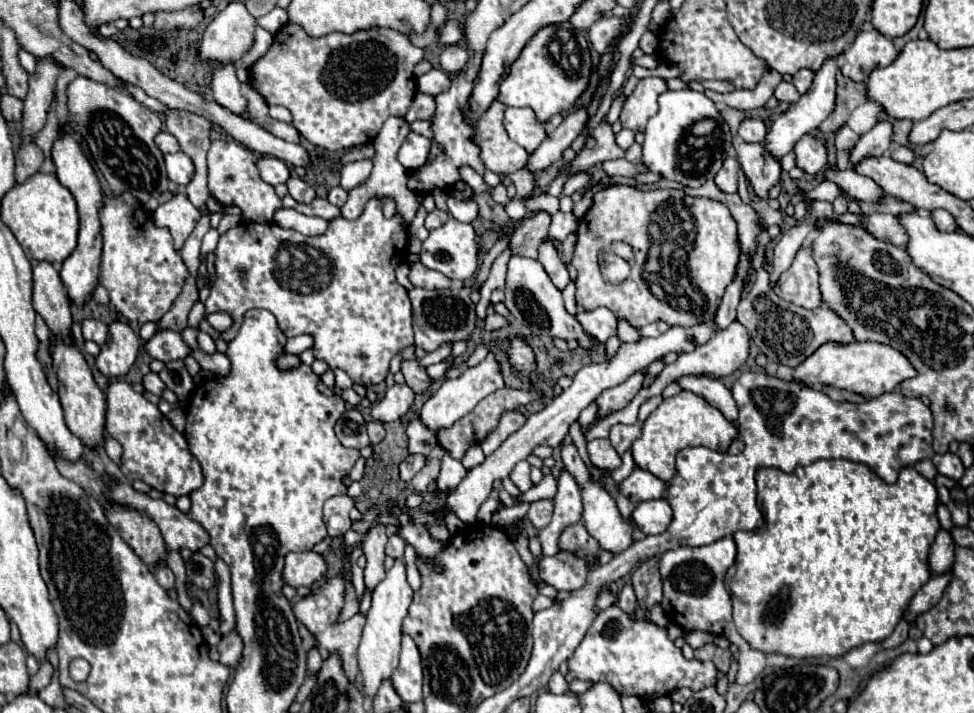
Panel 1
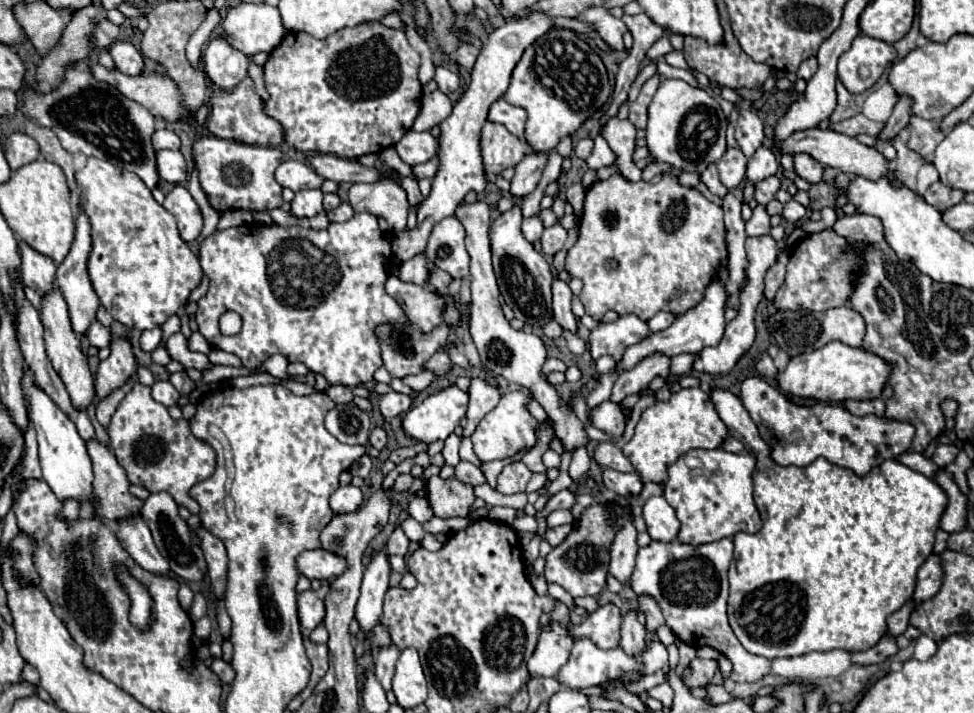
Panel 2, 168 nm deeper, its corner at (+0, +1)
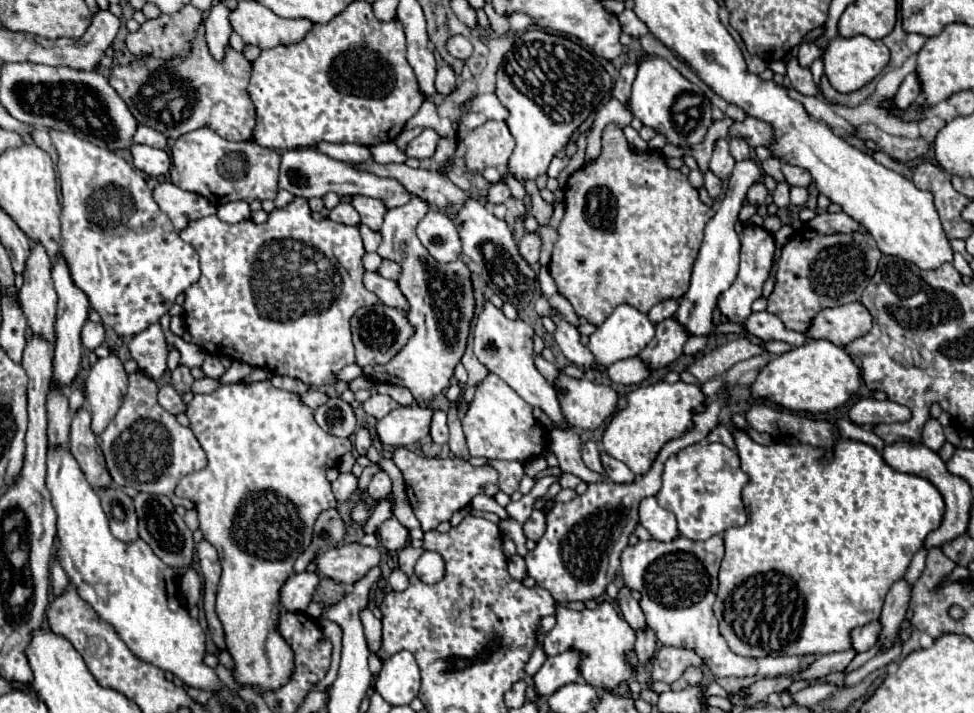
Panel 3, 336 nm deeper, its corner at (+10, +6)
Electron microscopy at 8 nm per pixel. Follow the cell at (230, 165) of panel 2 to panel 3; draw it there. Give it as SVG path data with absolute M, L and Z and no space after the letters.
M199 128L183 134L171 148L171 182L183 190L207 198L213 206L235 200L275 200L279 178L279 152L257 146L257 142L231 142L217 136L209 128Z

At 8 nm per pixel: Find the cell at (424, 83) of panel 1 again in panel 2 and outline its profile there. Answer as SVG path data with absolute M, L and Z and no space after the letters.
M437 67L437 71L435 71L435 81L437 81L437 85L439 85L439 91L443 91L445 95L449 95L449 93L453 93L453 91L459 89L459 75L453 73L453 71L447 69L447 67Z

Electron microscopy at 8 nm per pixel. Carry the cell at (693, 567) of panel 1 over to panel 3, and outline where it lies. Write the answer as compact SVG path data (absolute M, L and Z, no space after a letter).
M719 534L711 536L705 542L695 542L685 536L677 536L671 542L657 542L657 540L643 542L641 540L635 546L627 546L623 550L621 576L623 576L623 584L627 584L631 590L637 590L641 594L639 604L647 618L647 626L655 630L657 640L661 644L695 650L717 678L719 676L755 676L757 660L749 656L733 654L729 650L725 638L721 638L717 618L713 614L713 602L717 594L717 572L719 572L721 558L723 558L723 538Z

